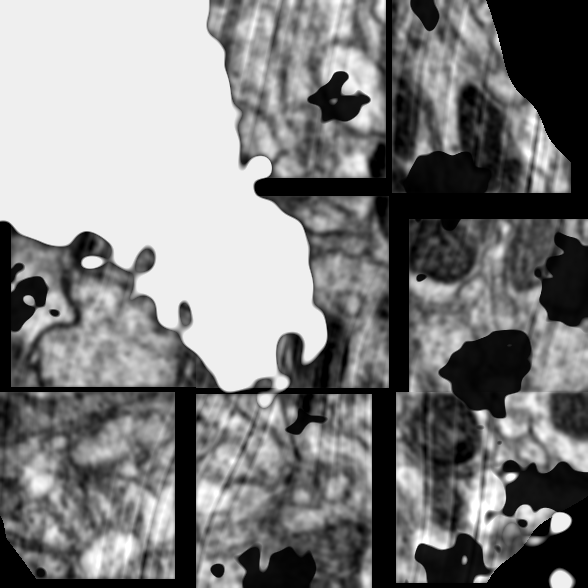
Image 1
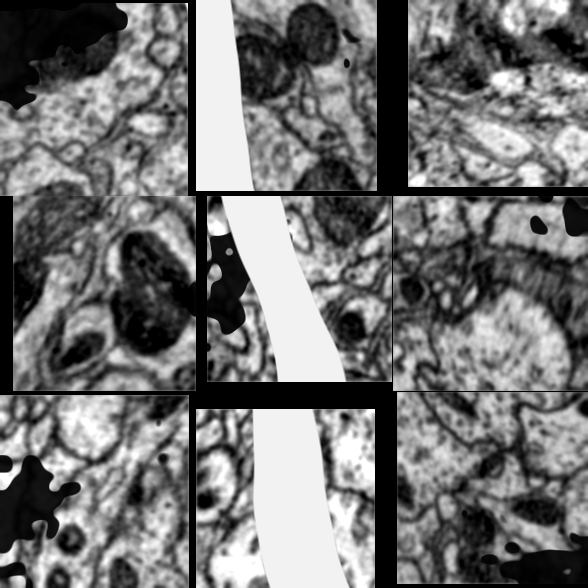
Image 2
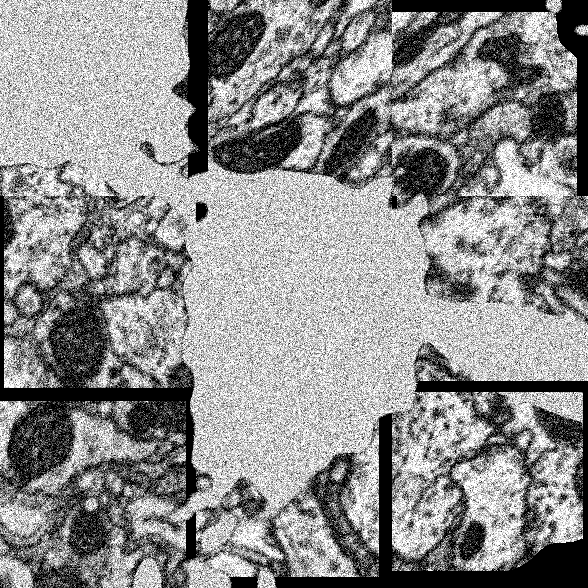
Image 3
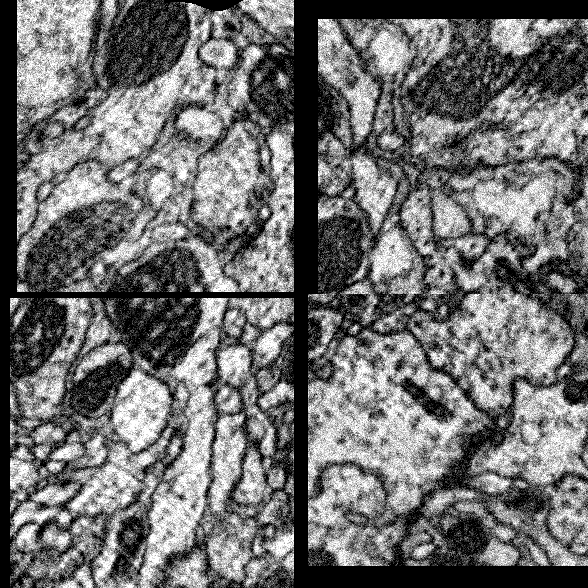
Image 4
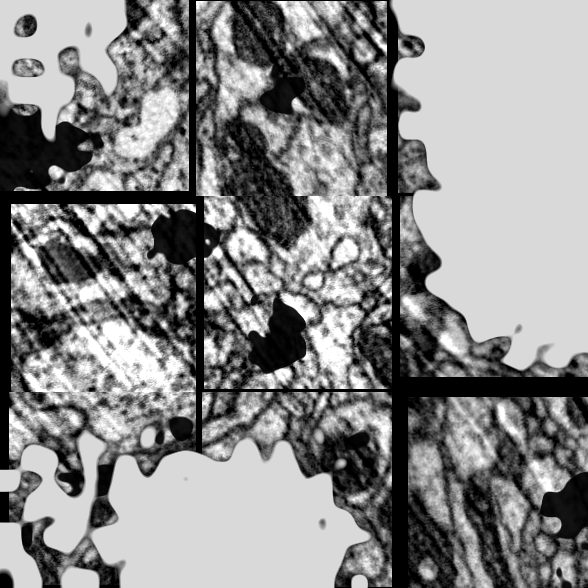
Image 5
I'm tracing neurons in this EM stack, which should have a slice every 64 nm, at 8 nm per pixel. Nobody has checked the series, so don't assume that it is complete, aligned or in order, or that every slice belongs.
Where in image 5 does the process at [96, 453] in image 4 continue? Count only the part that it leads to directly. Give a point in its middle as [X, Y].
[510, 417]

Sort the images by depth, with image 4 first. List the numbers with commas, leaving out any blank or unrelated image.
4, 1, 2, 3, 5

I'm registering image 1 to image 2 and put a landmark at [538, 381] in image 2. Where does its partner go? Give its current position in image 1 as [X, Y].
[66, 357]

